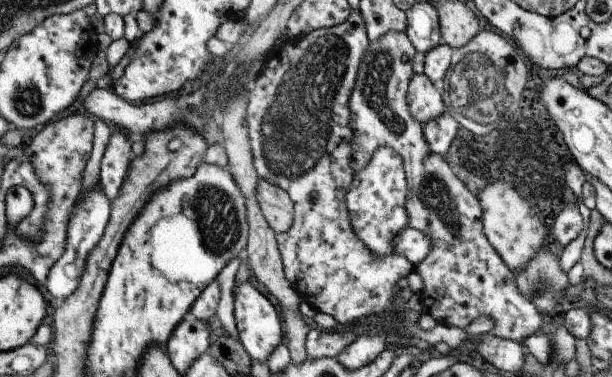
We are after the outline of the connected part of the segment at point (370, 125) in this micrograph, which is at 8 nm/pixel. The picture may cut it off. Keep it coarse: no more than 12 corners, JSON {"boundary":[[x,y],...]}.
{"boundary":[[406,32],[370,39],[349,98],[350,166],[403,160],[424,313],[525,341],[543,315],[489,243],[476,195],[407,101]]}

